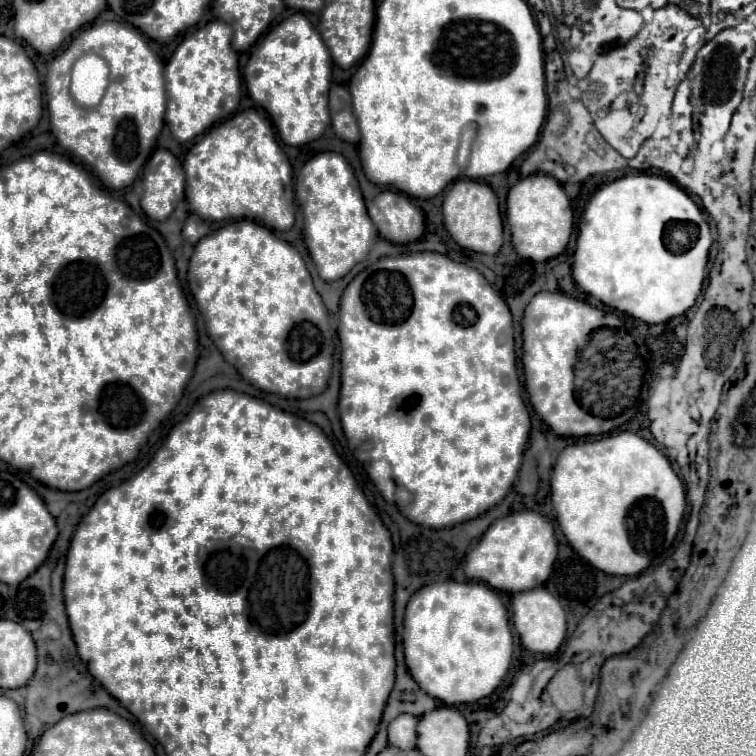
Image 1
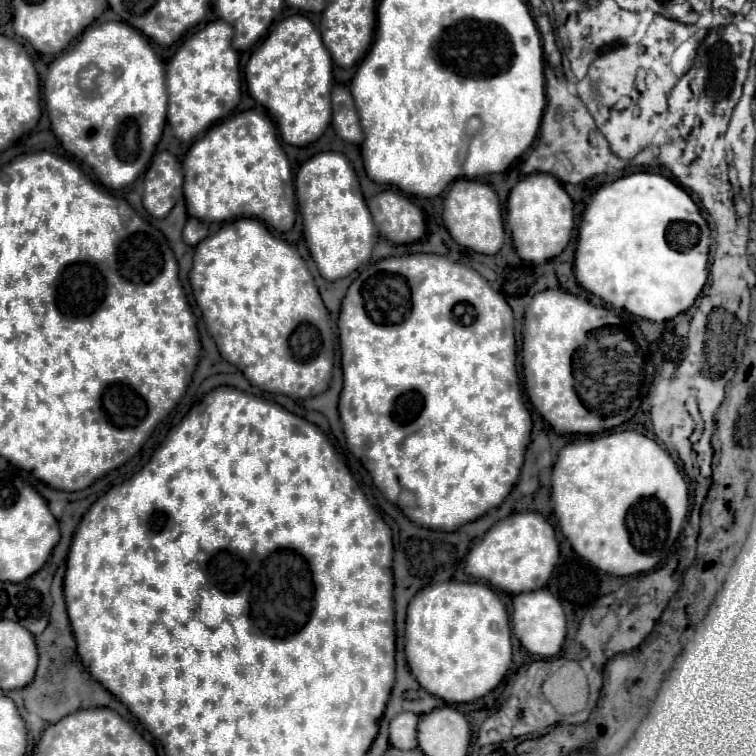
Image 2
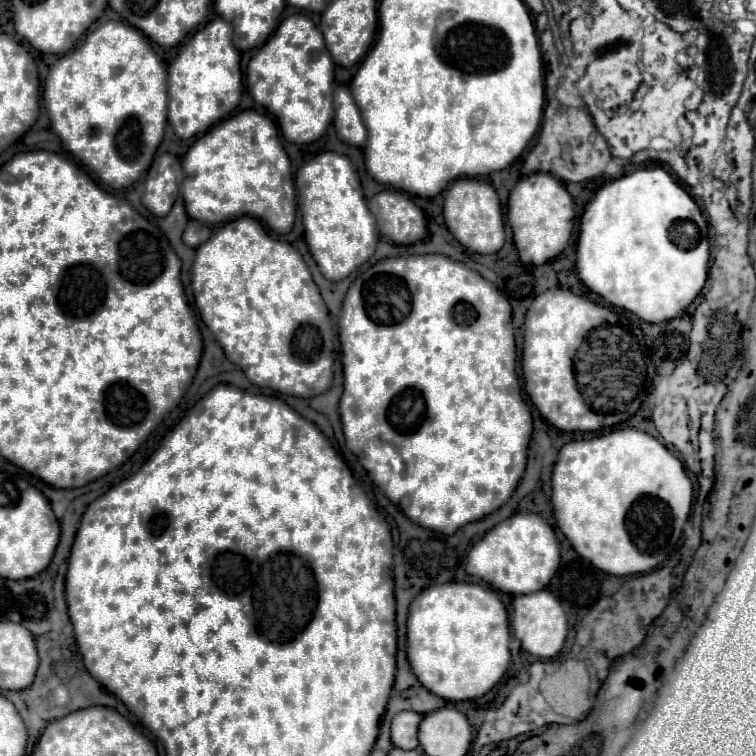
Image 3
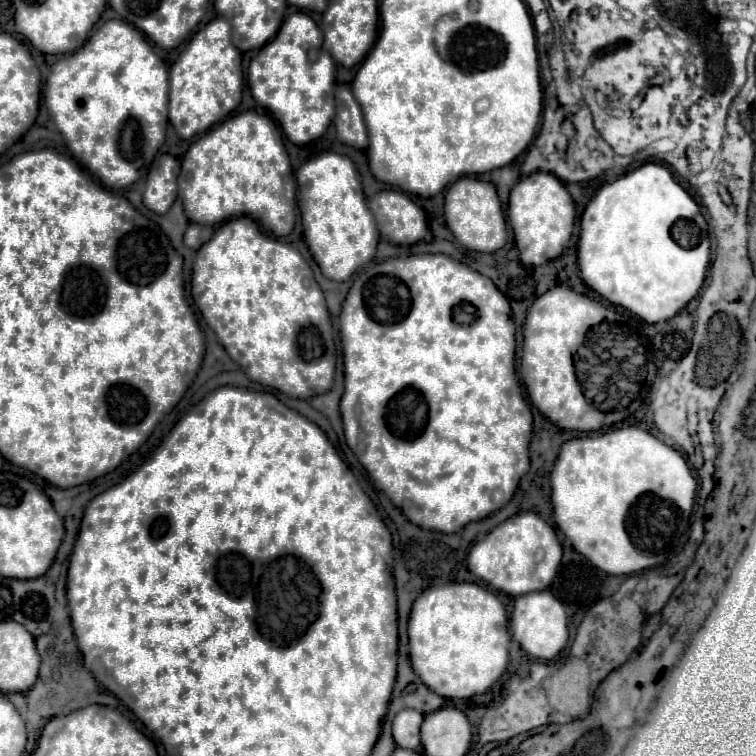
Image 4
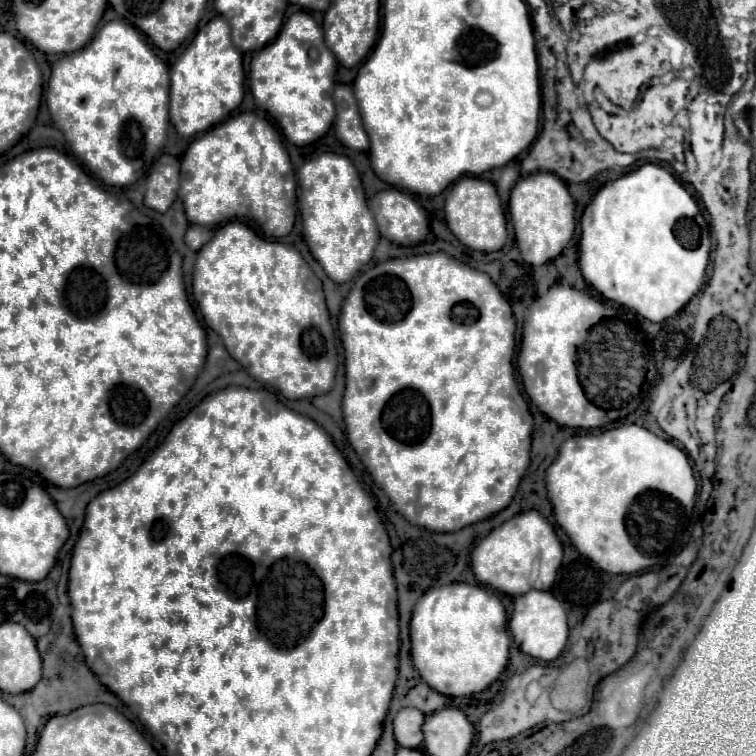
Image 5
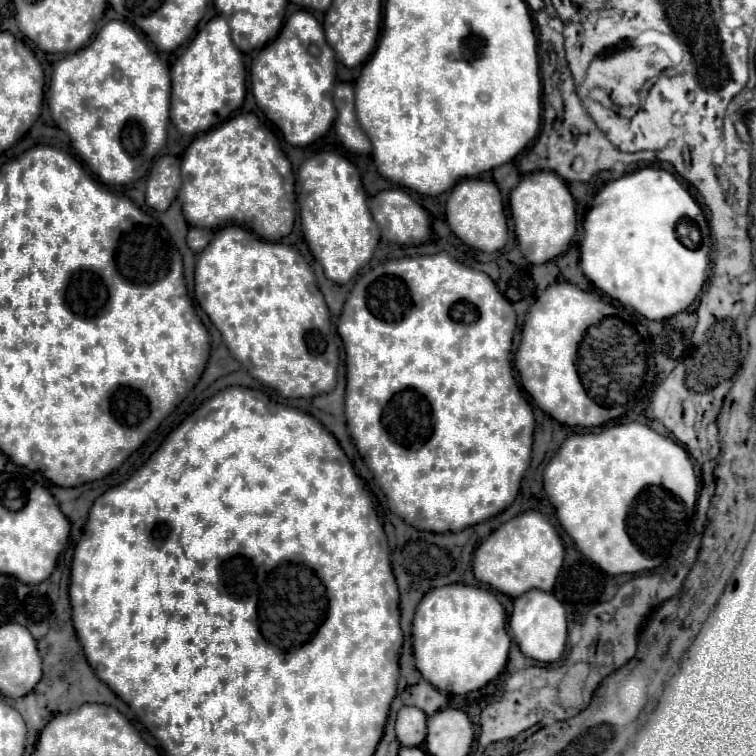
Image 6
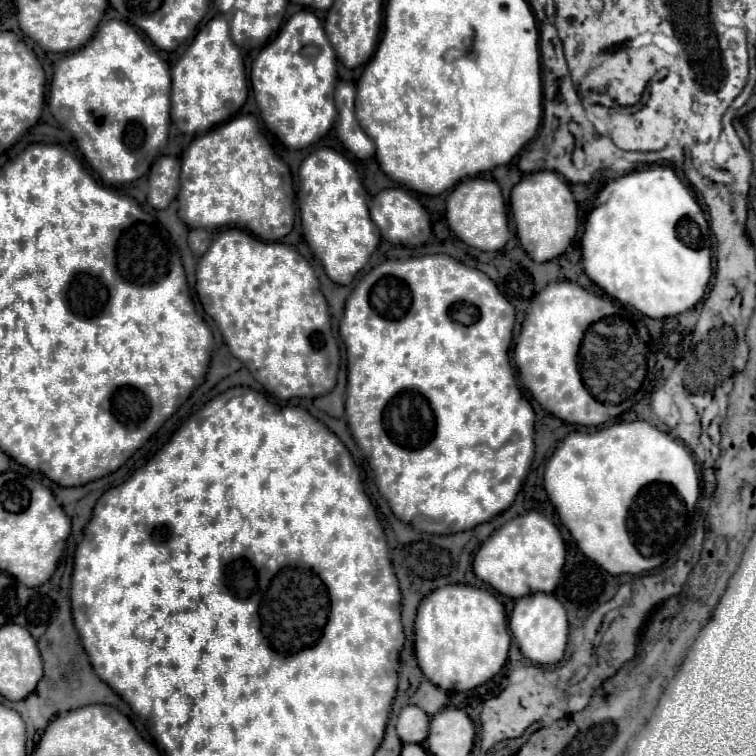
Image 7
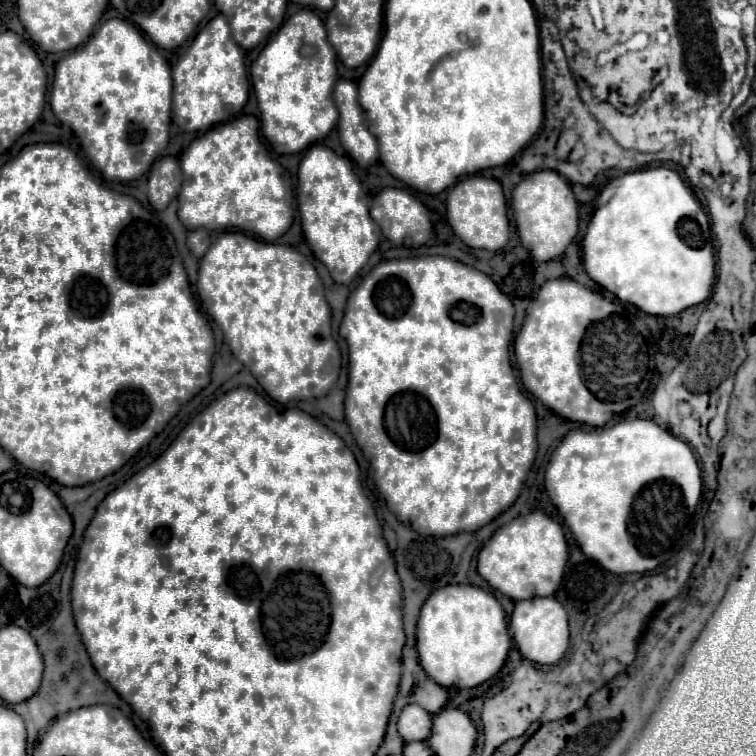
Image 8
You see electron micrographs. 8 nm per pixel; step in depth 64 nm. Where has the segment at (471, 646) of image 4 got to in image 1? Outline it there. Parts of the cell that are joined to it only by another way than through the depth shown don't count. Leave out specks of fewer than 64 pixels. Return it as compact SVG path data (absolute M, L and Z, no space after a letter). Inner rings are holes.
M436 582L422 586L406 606L404 658L408 672L428 696L454 706L490 696L512 660L508 612L498 594L478 582Z

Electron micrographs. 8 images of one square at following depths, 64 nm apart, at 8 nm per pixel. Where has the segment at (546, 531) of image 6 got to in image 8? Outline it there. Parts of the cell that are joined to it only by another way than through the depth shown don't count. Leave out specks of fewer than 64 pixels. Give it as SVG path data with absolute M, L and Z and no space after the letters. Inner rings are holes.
M540 510L518 516L494 532L478 552L478 574L498 592L512 600L528 596L552 596L562 582L568 560L568 546L562 526Z

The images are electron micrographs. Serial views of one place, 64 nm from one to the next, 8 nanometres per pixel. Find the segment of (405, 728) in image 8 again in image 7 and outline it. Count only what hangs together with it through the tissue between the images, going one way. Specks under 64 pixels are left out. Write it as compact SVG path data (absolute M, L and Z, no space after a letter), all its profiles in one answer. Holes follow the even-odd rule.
M404 706L396 722L396 732L404 744L420 744L428 736L428 724L430 716L424 710L416 706Z

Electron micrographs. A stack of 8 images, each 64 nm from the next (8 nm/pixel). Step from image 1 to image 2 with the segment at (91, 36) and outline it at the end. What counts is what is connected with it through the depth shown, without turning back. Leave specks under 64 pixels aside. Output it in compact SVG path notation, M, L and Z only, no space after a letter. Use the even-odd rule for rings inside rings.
M104 22L90 26L80 34L76 46L64 50L50 64L48 76L44 80L44 100L52 122L52 132L62 142L64 150L68 150L74 158L90 166L106 188L120 190L124 186L130 186L138 178L138 174L144 168L148 168L154 148L162 136L166 124L166 108L168 108L164 64L158 60L148 38L130 24ZM90 62L94 62L102 70L102 74L98 78L96 94L84 96L84 92L78 88L76 74Z

